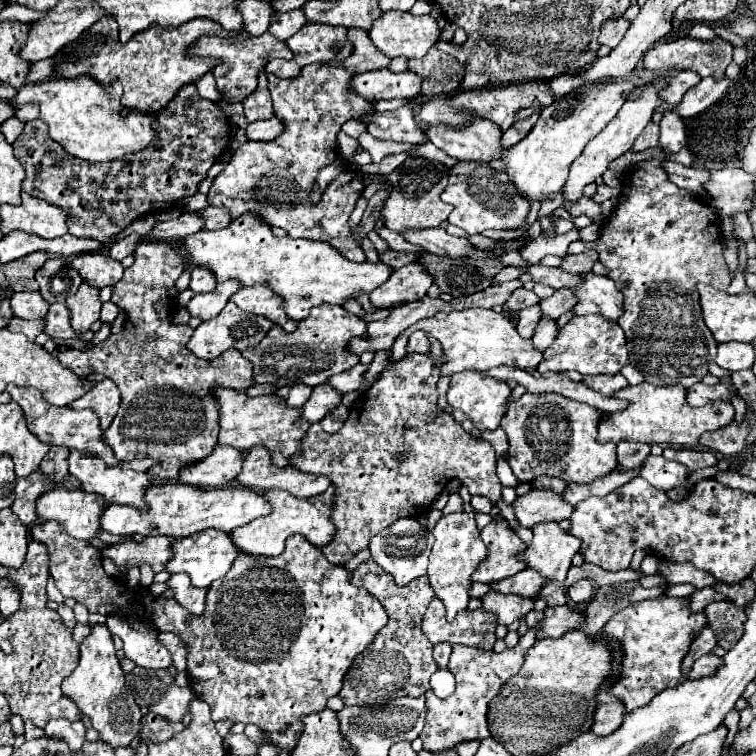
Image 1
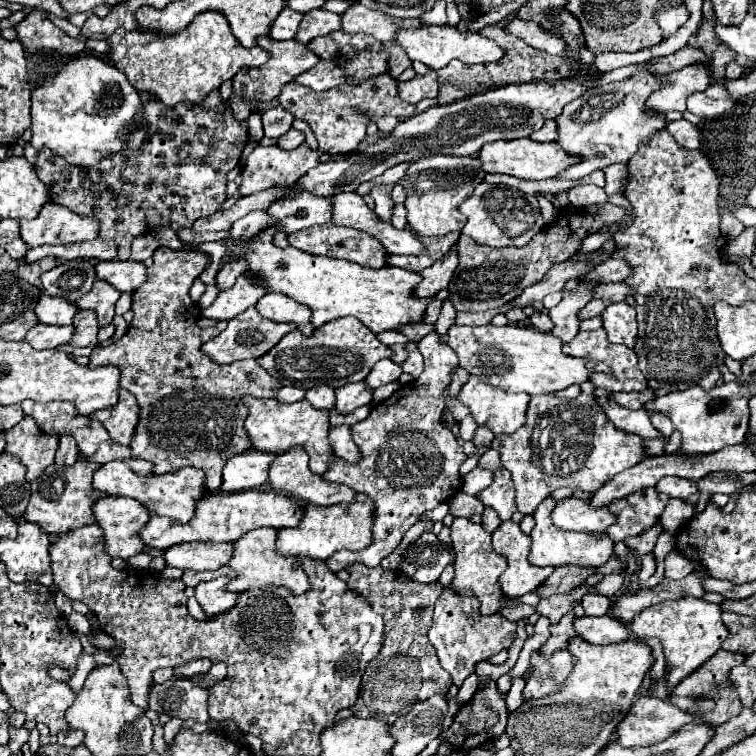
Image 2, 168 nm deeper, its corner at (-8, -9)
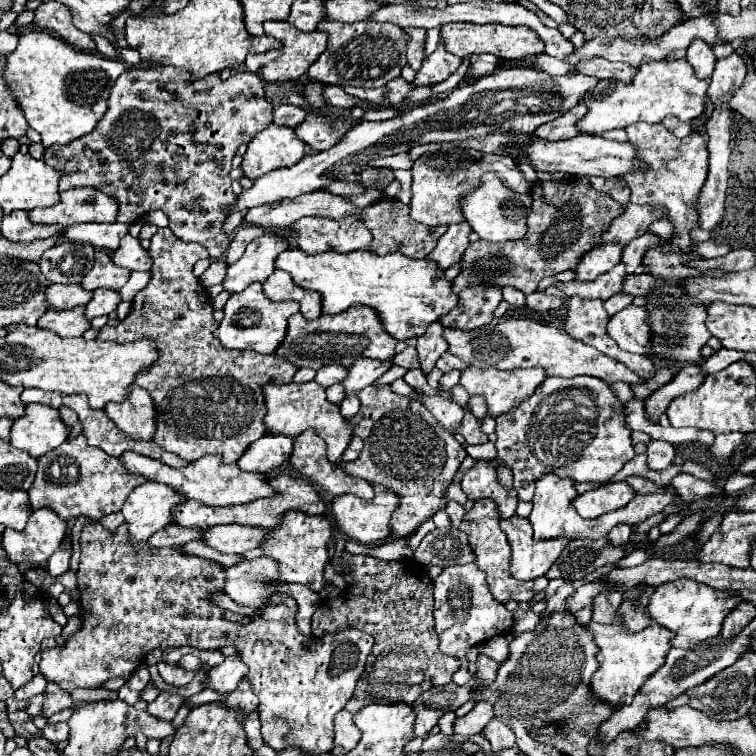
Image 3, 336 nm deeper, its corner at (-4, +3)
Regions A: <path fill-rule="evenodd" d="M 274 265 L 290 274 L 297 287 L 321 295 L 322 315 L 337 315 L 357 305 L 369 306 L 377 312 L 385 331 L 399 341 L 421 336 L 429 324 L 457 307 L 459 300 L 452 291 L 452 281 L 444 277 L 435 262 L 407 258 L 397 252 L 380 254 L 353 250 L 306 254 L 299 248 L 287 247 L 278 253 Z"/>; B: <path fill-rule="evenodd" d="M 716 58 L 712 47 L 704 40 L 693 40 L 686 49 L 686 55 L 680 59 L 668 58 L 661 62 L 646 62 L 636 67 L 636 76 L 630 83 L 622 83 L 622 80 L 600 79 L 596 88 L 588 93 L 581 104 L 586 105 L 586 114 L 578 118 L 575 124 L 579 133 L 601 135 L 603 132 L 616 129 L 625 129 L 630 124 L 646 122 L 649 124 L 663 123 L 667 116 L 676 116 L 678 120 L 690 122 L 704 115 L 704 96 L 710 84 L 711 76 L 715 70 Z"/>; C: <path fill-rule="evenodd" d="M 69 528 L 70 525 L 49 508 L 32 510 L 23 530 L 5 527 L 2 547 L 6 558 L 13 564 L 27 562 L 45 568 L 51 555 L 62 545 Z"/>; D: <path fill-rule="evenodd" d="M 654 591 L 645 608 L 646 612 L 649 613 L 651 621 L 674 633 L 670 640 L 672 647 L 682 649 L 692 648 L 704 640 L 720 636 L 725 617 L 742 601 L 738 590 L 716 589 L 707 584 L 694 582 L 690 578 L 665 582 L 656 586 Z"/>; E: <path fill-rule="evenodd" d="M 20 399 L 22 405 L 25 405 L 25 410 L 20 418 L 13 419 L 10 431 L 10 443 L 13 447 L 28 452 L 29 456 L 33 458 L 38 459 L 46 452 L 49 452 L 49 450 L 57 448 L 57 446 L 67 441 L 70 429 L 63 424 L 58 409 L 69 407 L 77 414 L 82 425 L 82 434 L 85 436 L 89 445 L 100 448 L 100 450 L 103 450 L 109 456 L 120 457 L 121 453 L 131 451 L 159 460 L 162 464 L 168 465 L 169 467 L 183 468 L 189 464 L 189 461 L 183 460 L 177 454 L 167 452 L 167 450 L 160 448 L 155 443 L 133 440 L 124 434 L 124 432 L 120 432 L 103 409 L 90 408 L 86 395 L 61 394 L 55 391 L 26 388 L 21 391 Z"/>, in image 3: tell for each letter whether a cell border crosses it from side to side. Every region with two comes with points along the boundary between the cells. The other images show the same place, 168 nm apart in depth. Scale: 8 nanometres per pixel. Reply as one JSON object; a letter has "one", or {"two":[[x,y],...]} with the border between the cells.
{"A":"one","B":{"two":[[684,57],[699,78],[709,79]]},"C":"one","D":"one","E":{"two":[[25,405],[38,402],[57,409]]}}

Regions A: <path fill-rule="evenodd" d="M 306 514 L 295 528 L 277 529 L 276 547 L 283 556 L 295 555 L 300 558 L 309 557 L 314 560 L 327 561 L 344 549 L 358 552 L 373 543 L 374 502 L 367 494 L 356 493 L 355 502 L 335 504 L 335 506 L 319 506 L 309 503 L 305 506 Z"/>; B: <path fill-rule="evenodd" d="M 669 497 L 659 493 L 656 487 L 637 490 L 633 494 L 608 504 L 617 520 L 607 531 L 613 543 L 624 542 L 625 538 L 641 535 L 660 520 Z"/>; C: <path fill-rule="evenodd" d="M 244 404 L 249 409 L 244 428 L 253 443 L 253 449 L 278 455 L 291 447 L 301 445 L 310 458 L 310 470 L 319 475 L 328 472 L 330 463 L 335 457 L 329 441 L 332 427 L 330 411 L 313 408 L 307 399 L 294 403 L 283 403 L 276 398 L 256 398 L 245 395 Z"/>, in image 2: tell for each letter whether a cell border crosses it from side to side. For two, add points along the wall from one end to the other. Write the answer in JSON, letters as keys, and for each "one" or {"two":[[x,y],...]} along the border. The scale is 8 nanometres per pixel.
{"A":"one","B":"one","C":"one"}

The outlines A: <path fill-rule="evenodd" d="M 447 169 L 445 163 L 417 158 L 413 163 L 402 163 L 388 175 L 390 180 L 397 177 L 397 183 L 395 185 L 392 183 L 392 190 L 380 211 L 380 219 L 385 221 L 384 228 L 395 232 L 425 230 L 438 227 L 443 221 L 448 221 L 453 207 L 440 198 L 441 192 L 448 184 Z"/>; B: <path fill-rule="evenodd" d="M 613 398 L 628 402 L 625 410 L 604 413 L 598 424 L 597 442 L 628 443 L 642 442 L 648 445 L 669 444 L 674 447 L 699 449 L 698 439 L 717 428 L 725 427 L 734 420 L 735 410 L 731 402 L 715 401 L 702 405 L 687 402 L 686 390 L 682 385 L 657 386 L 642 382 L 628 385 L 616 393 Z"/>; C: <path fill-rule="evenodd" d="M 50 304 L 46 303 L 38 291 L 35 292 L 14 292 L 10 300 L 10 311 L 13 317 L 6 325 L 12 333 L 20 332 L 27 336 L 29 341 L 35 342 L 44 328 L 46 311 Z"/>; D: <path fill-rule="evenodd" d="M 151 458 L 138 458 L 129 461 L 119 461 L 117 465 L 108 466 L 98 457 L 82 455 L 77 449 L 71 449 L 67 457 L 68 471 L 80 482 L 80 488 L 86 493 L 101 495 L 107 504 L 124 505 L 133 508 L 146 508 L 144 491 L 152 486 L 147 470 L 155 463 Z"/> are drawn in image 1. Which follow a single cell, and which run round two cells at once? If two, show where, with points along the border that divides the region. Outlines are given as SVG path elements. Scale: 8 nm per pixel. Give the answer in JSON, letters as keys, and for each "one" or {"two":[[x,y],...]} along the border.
{"A":"one","B":"one","C":{"two":[[13,317],[27,319],[41,320]]},"D":"one"}

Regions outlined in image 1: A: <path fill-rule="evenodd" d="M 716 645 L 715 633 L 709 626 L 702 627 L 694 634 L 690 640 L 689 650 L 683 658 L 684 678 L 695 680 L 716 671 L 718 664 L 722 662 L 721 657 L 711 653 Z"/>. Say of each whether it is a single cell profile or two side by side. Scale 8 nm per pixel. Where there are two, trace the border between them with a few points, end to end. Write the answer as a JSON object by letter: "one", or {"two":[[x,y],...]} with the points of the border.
{"A":{"two":[[710,653],[699,656],[692,663],[687,671],[687,677]]}}

